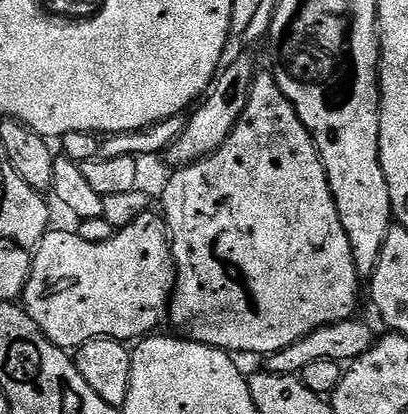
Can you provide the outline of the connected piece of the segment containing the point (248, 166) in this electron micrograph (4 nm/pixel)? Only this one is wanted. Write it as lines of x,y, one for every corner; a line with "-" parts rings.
258,72
254,76
247,107
243,115
239,115
239,123
235,123
224,145
211,156
178,168
174,173
177,174
166,183
165,190
161,193
160,212
165,218
165,226
169,228
169,244
173,251
175,266
175,284
167,317
170,322
173,320
173,325
177,328
174,330
180,336
216,349
223,349
230,355
238,355
237,353
272,355
291,347
291,343
311,335
311,331
319,327
348,321
356,314
353,312
357,309
357,292
360,291
363,281
355,271
355,259
351,259
351,243
347,243
347,231
343,231
343,223
339,223
339,211
331,195
321,156
312,135
307,131
307,127
303,127
295,107
277,86
272,72

